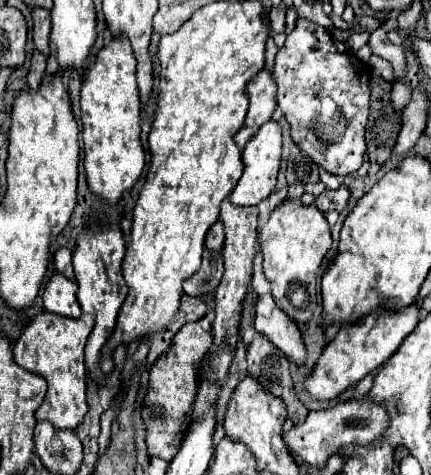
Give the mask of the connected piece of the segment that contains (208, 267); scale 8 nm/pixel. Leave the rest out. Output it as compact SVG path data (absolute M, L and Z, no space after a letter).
M205 249L201 269L183 281L183 291L193 297L211 293L219 285L221 275L223 275L223 253Z

